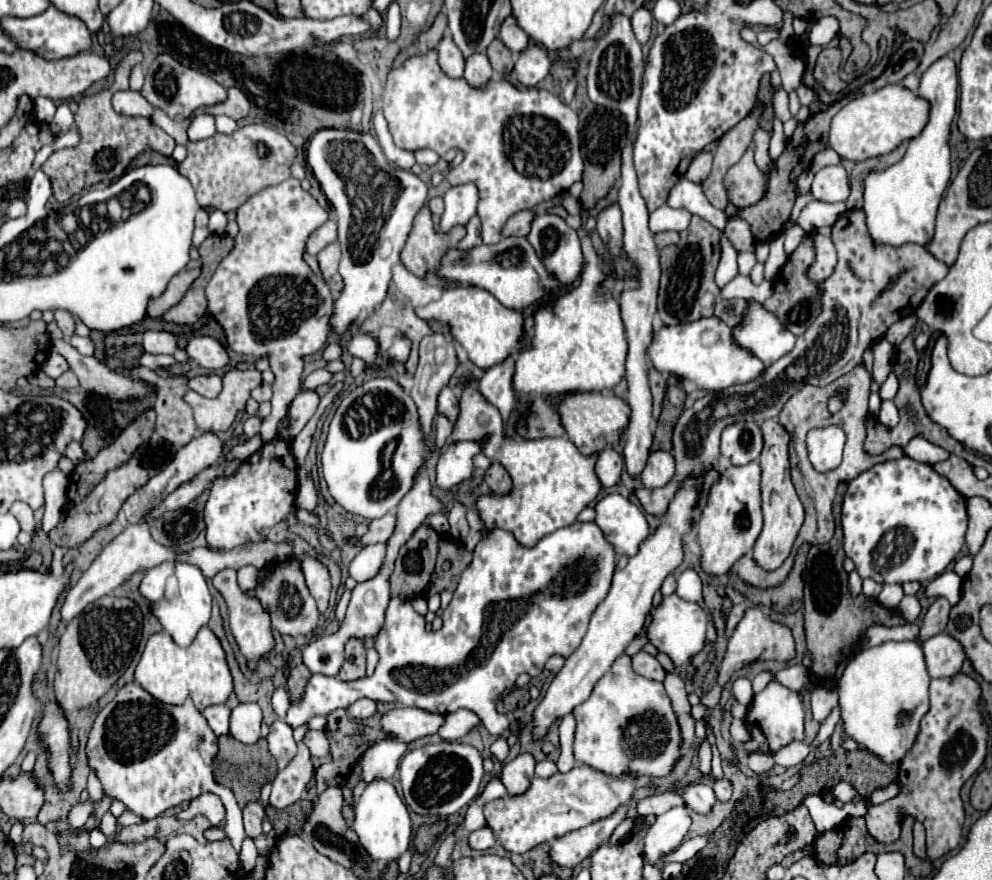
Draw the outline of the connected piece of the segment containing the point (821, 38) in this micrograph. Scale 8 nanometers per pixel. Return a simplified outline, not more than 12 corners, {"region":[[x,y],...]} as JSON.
{"region":[[823,17],[809,31],[811,45],[829,45],[839,33],[835,17]]}

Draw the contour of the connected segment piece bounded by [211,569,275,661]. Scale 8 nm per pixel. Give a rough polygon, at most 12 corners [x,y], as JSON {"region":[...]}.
{"region":[[235,569],[211,581],[229,607],[239,651],[259,661],[275,647],[269,613],[239,589]]}

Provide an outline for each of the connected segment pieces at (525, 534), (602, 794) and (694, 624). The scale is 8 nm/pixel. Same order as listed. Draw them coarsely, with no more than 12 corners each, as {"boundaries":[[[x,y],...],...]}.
{"boundaries":[[[475,385],[451,435],[513,479],[481,495],[483,535],[523,547],[569,527],[597,497],[599,453],[567,437],[515,441]],[[589,765],[485,805],[511,853],[636,809],[682,777]],[[667,595],[649,611],[647,643],[667,653],[675,673],[695,677],[691,657],[705,645],[707,615],[697,603]]]}

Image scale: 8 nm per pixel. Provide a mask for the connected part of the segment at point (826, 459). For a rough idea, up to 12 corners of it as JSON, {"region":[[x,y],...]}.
{"region":[[841,427],[811,429],[811,465],[825,473],[841,463]]}

